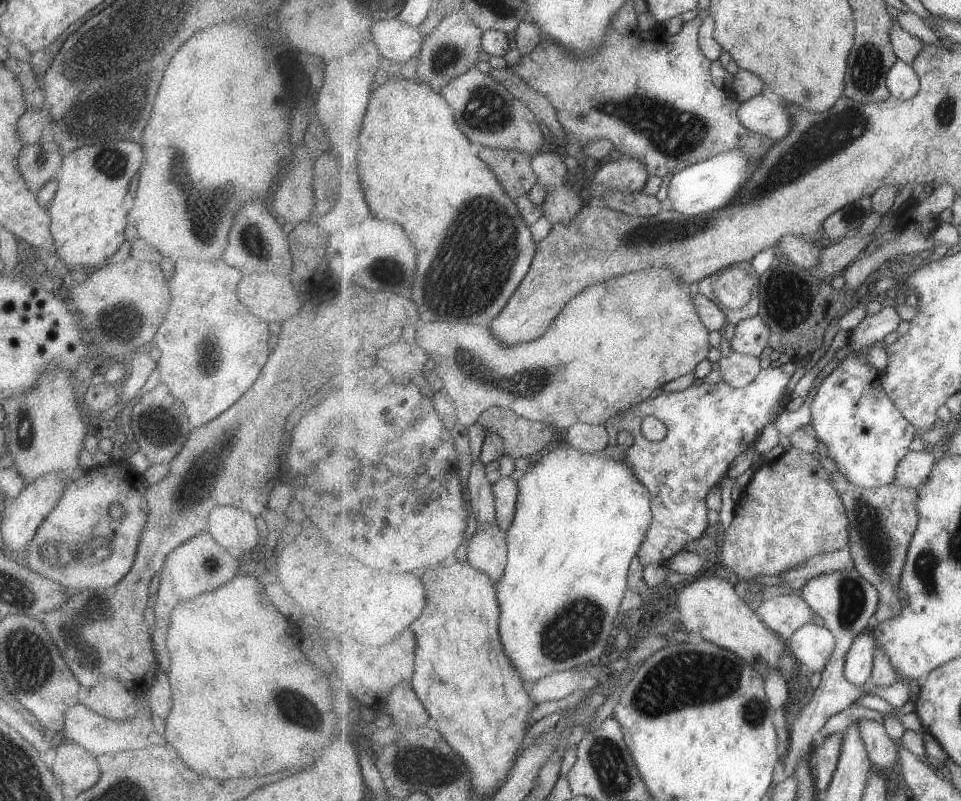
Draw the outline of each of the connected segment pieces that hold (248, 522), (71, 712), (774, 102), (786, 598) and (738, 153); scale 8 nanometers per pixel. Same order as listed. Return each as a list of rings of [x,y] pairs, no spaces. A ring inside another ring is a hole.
[[[223,505],[208,512],[207,531],[226,551],[256,551],[262,539],[257,535],[255,518],[239,507]]]
[[[77,703],[75,706],[65,709],[63,713],[63,738],[71,743],[82,746],[92,755],[103,753],[116,753],[119,751],[137,750],[149,744],[163,744],[163,736],[159,736],[151,722],[145,718],[145,712],[141,704],[137,706],[137,716],[130,721],[112,721],[111,719],[95,714],[85,705]]]
[[[769,89],[743,101],[738,115],[743,126],[775,142],[787,136],[792,129],[792,120],[785,104]]]
[[[779,595],[755,605],[756,613],[764,623],[788,641],[795,631],[812,623],[815,612],[811,605],[800,596]]]
[[[733,149],[683,169],[668,184],[667,200],[672,206],[671,211],[690,217],[710,213],[712,210],[722,210],[728,202],[737,200],[739,191],[749,181],[748,178],[757,174],[755,169],[759,164],[755,164],[757,161],[753,161],[744,151]]]

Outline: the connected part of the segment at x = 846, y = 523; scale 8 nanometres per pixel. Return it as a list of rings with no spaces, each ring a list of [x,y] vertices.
[[[795,448],[787,449],[779,457],[761,464],[735,502],[734,518],[729,528],[720,536],[722,564],[729,567],[738,579],[749,580],[765,574],[780,575],[815,555],[849,547],[853,526],[839,493],[830,482],[831,475],[813,453]]]

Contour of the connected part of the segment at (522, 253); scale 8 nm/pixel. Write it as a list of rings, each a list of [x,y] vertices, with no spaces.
[[[391,78],[383,86],[379,86],[371,98],[371,106],[364,116],[365,124],[362,124],[363,134],[361,134],[361,144],[359,141],[352,142],[352,153],[355,157],[354,166],[360,183],[364,188],[367,204],[371,206],[373,214],[379,218],[387,218],[395,223],[403,224],[407,234],[411,234],[411,240],[415,246],[419,246],[419,278],[415,278],[415,290],[413,290],[413,300],[417,302],[421,310],[422,322],[427,321],[449,321],[462,322],[465,324],[480,324],[490,327],[493,321],[504,312],[510,304],[511,297],[514,296],[523,282],[529,266],[534,261],[536,248],[529,225],[524,221],[523,215],[513,197],[510,197],[501,186],[495,173],[489,165],[480,157],[479,147],[470,141],[470,138],[460,129],[458,120],[455,118],[454,108],[451,103],[437,92],[430,84],[421,82],[417,78]]]

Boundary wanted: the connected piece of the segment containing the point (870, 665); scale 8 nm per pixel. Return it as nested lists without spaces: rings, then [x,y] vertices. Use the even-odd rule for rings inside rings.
[[[863,632],[855,637],[846,656],[845,674],[851,683],[861,686],[871,682],[875,668],[874,650],[879,646],[873,632]]]

